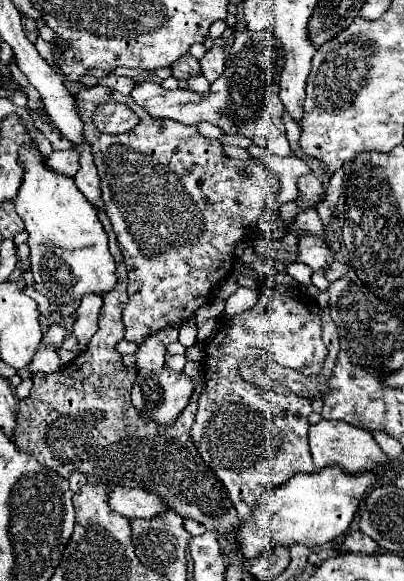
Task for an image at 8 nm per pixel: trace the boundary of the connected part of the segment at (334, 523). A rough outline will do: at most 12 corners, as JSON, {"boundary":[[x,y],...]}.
{"boundary":[[338,465],[268,491],[236,537],[246,559],[276,543],[346,533],[376,471]]}

